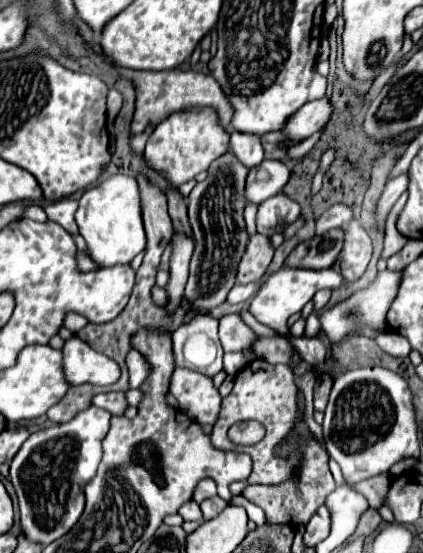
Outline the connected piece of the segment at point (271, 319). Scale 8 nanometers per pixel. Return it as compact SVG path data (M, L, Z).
M283 265L275 273L271 273L265 281L259 283L259 287L257 287L257 291L255 291L255 295L253 295L251 303L249 303L249 311L259 323L263 323L263 325L267 325L267 327L271 327L271 329L275 329L275 331L279 331L283 335L285 333L289 335L287 319L291 315L299 313L303 309L303 305L307 301L311 301L313 295L319 289L325 289L325 287L335 289L335 287L341 287L341 285L343 285L343 277L337 271L329 271L329 269L321 269L321 271L293 269L293 267Z

